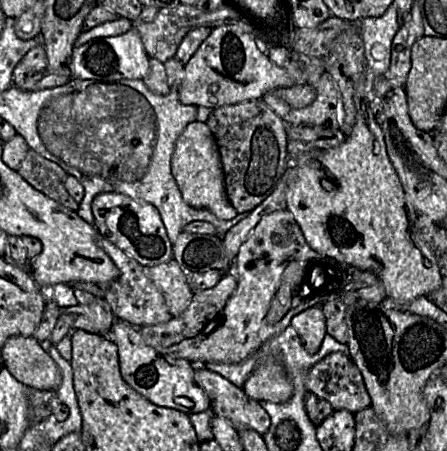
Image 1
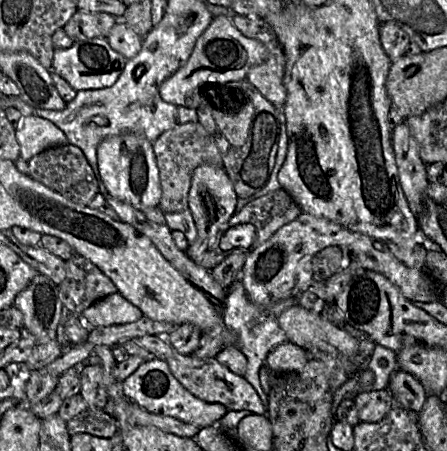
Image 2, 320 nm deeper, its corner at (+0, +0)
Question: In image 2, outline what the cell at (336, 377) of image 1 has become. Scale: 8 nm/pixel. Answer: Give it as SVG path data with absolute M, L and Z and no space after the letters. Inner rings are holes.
M388 389L360 392L353 400L360 421L368 423L379 422L396 405Z

